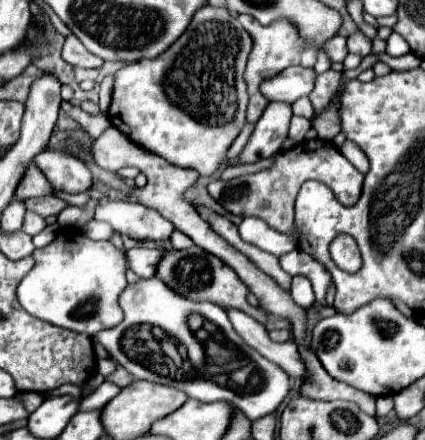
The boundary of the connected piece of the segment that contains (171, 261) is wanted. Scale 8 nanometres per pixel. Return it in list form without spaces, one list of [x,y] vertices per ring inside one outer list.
[[[197,245],[183,249],[183,251],[173,251],[173,249],[163,251],[163,259],[159,261],[155,277],[167,283],[167,287],[171,287],[177,295],[183,295],[191,301],[211,301],[223,309],[237,309],[237,311],[247,313],[253,319],[259,319],[259,323],[263,325],[267,325],[269,321],[269,315],[263,309],[247,303],[249,289],[241,279],[237,279],[235,271],[227,267],[219,257],[203,251]]]

